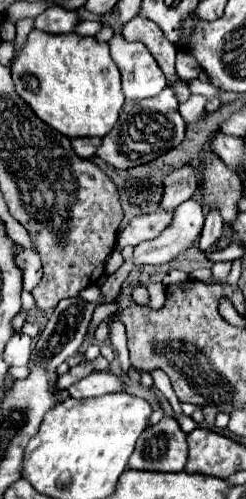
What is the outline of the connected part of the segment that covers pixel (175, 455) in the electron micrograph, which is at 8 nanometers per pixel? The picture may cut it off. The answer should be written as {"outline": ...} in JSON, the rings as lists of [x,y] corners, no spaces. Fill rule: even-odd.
{"outline":[[[165,413],[157,425],[147,427],[143,431],[129,459],[131,469],[145,471],[183,471],[185,463],[185,433],[169,413]]]}

